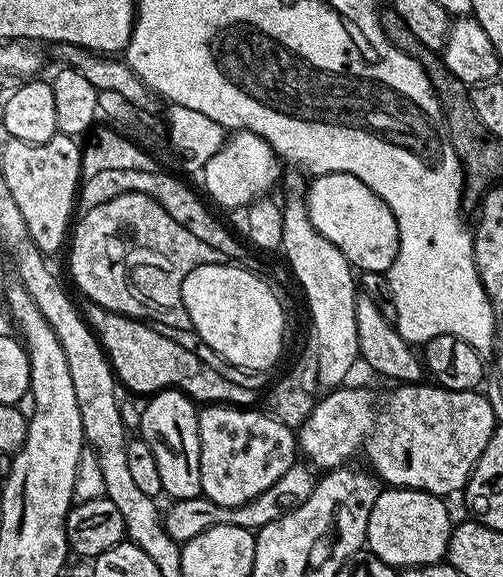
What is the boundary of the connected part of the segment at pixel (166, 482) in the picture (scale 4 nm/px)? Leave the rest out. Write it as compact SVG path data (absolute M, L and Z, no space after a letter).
M162 390L148 397L149 405L139 412L140 439L151 446L155 454L155 463L159 465L159 478L163 482L162 493L170 501L195 500L202 495L201 491L201 435L197 418L199 408L184 392Z

